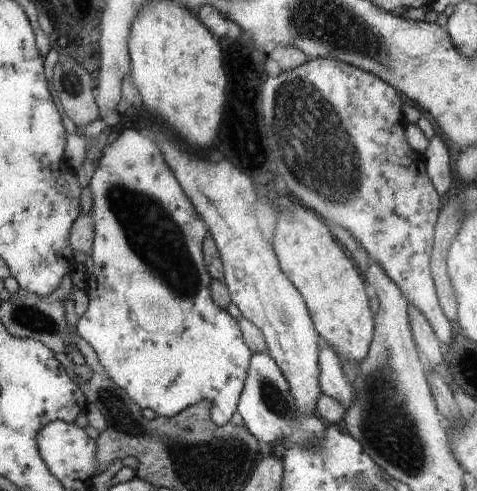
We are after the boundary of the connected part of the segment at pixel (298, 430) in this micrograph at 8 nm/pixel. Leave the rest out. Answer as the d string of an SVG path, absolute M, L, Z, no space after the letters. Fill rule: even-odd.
M268 353L252 355L237 410L252 436L260 442L270 444L273 448L278 443L283 445L284 442L291 442L293 447L310 444L308 441L310 438L312 442L318 442L324 438L324 430L326 430L324 424L314 414L306 416L296 410L288 381Z

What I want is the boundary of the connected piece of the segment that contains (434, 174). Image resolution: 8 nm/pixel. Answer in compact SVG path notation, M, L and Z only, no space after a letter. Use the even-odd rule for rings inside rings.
M434 135L434 138L429 140L428 148L422 157L425 159L430 182L438 191L438 196L444 200L449 196L448 192L452 186L452 164L448 146L442 142L442 138Z

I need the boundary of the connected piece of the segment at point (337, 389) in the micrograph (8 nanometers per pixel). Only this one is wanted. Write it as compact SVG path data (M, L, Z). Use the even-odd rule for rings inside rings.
M330 348L318 350L318 374L321 394L331 396L342 404L344 410L348 410L352 406L352 396L354 396L354 388L352 388L353 378L348 378L350 372L345 371L340 365L337 354Z

